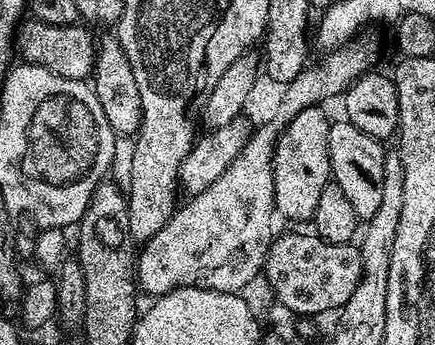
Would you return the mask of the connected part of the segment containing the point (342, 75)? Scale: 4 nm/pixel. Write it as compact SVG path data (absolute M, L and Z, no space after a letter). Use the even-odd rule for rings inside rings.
M350 41L345 44L343 47L336 48L328 56L329 59L325 63L325 67L321 67L318 71L312 71L312 69L306 69L299 73L299 77L295 77L291 80L290 83L285 84L285 92L283 97L280 100L280 108L276 111L276 116L272 118L269 124L259 124L254 126L249 133L249 140L247 145L243 145L243 149L239 153L239 157L235 157L231 161L231 165L227 165L227 169L217 181L213 182L212 185L209 185L202 193L188 198L187 202L183 207L178 206L172 217L165 223L163 229L159 233L149 239L147 239L142 247L138 250L136 259L135 259L135 281L138 285L138 288L141 288L149 293L151 297L156 297L159 295L165 295L168 292L173 291L175 288L185 287L185 288L199 288L199 289L209 289L213 292L231 292L233 294L238 294L243 290L246 290L245 287L257 276L260 276L262 269L264 268L264 263L266 259L266 254L269 252L269 247L275 237L275 230L273 231L273 219L275 220L275 205L274 205L274 177L273 177L273 154L277 148L277 142L279 137L285 132L285 127L292 121L299 113L303 113L305 107L316 107L318 105L324 104L324 99L333 99L336 97L344 96L345 91L349 88L349 84L354 83L360 75L366 74L370 70L371 64L369 62L373 59L373 54L376 53L377 47L373 43L357 43L361 41Z

